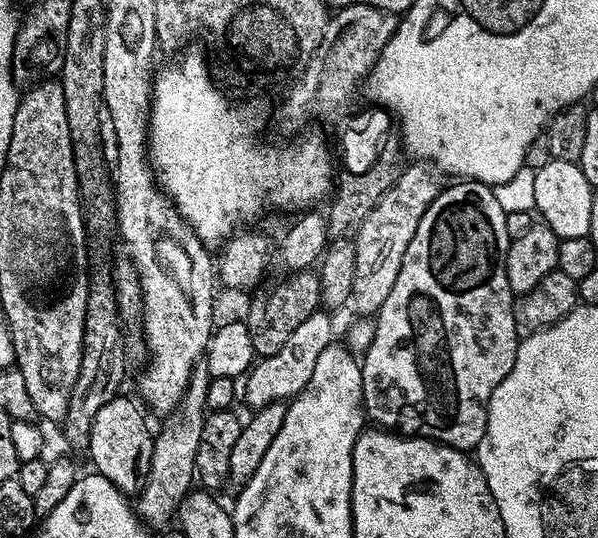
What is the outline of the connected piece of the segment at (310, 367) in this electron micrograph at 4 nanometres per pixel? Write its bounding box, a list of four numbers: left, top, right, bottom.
[244,308,335,408]

